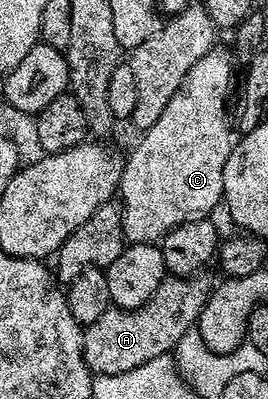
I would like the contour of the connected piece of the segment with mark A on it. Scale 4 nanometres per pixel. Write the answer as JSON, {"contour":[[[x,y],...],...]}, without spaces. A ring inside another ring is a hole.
{"contour":[[[167,275],[160,287],[139,309],[119,309],[111,307],[96,319],[96,323],[85,326],[82,330],[82,354],[86,360],[86,366],[94,375],[116,375],[124,371],[132,371],[132,367],[140,367],[148,363],[148,359],[167,356],[180,343],[184,334],[197,326],[200,311],[206,305],[206,298],[212,292],[212,281],[202,277],[206,275],[195,275],[192,277],[176,277]]]}

